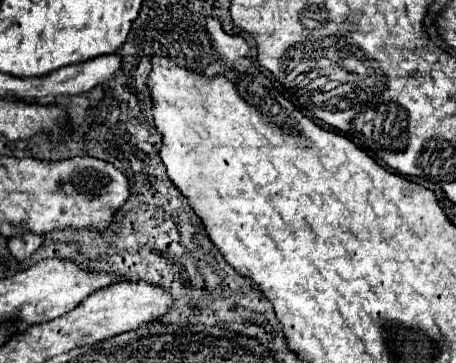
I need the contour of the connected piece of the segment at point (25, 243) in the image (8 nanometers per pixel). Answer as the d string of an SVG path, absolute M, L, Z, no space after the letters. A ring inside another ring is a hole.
M27 233L25 237L13 237L13 239L9 239L7 247L9 247L11 255L17 261L25 261L25 259L29 259L41 247L41 243L43 243L43 237Z

